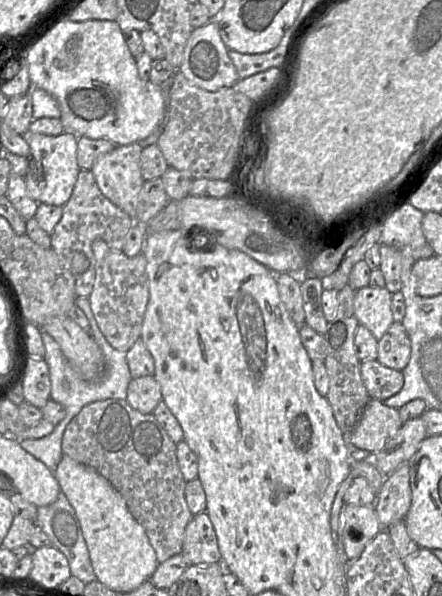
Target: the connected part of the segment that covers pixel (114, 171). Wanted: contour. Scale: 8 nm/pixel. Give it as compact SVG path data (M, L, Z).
M138 143L116 146L111 152L100 157L90 170L102 194L134 221L138 197L145 182L140 171L141 152L142 148Z

